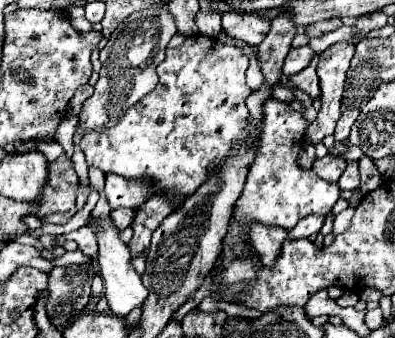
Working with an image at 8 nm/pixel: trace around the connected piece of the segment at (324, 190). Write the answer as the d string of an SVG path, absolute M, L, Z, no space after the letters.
M268 99L264 103L264 121L258 141L258 155L248 171L246 187L236 201L234 215L228 227L228 235L224 237L224 251L222 251L222 269L220 285L232 285L236 281L250 281L256 277L256 267L252 259L238 257L240 251L244 251L250 243L246 239L252 221L260 221L264 225L274 225L290 231L302 217L306 215L328 215L334 207L334 203L340 197L340 189L336 183L326 183L314 171L300 169L298 165L298 153L302 149L302 137L306 131L306 123L302 115L292 109L292 105Z

